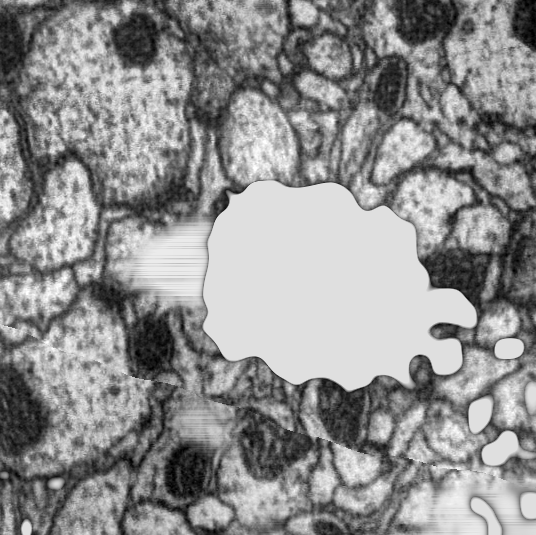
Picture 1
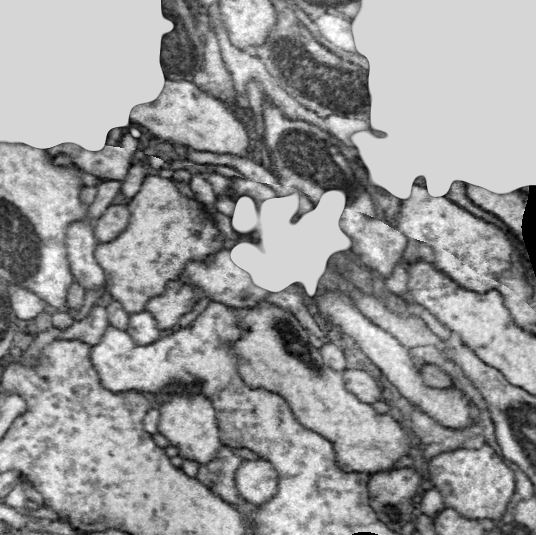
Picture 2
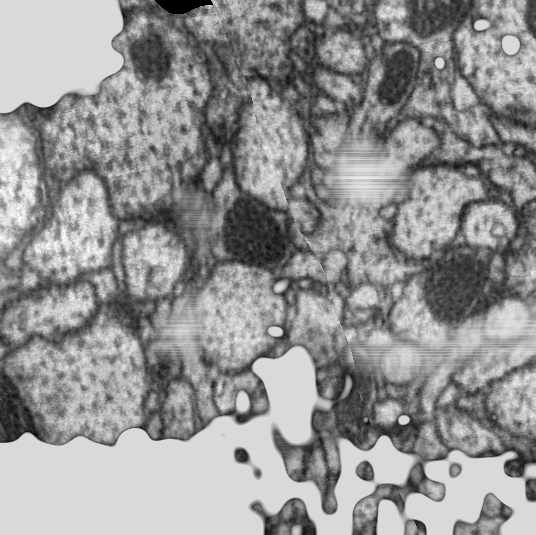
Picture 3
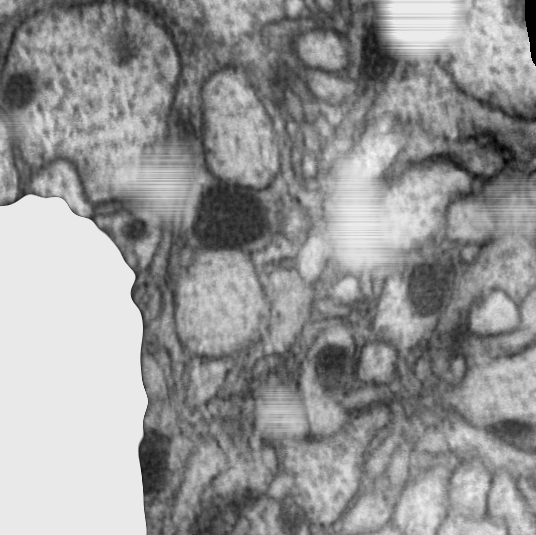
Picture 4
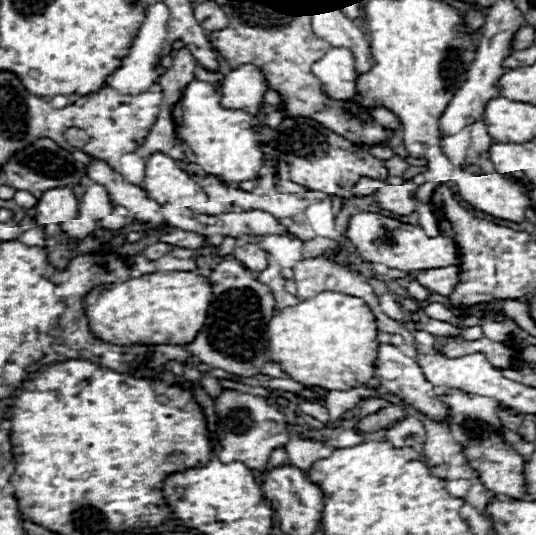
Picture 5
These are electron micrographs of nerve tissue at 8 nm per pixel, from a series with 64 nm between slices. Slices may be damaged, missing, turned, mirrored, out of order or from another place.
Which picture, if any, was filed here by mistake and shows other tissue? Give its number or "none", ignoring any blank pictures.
2

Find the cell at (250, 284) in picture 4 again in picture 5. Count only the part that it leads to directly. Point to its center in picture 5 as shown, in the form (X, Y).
(329, 340)

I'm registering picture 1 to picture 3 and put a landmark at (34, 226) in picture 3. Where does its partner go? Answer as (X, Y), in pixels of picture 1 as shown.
(19, 214)

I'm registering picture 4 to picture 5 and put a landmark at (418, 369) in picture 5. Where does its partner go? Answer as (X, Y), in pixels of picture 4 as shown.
(204, 402)

